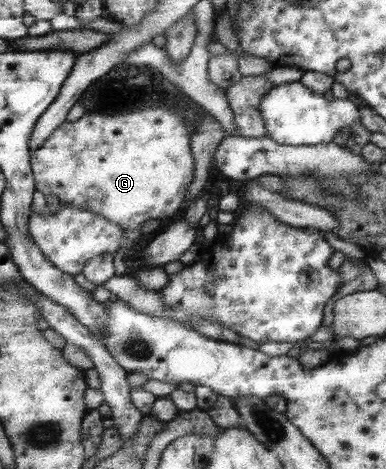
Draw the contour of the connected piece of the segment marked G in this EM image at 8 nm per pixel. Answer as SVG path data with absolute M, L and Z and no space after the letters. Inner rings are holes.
M158 96L153 108L143 108L141 112L129 112L112 119L88 112L76 121L65 121L39 150L32 153L36 187L45 197L56 196L60 205L70 204L93 212L121 227L123 242L117 254L112 256L114 276L129 274L123 258L131 253L135 239L140 236L140 227L153 219L167 221L186 198L194 177L191 134L182 121L183 117L163 106L164 99Z

